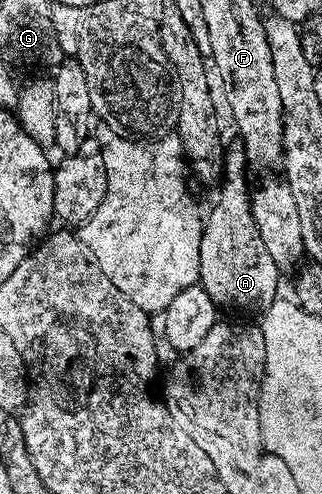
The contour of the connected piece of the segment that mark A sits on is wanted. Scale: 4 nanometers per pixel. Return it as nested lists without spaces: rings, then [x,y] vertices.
[[[235,145],[235,148],[228,150],[223,156],[223,178],[218,184],[219,200],[211,207],[211,212],[206,212],[205,222],[203,225],[203,232],[201,233],[201,261],[199,262],[199,283],[205,289],[205,293],[209,293],[209,297],[215,302],[216,308],[223,309],[223,307],[232,307],[235,311],[256,311],[262,313],[266,311],[267,306],[276,299],[280,294],[279,278],[281,272],[277,264],[273,261],[273,257],[269,257],[269,249],[265,249],[265,241],[261,241],[261,233],[257,229],[257,221],[253,221],[253,213],[251,212],[251,194],[249,186],[247,187],[247,171],[249,172],[249,162],[247,155],[243,152],[242,146]]]

